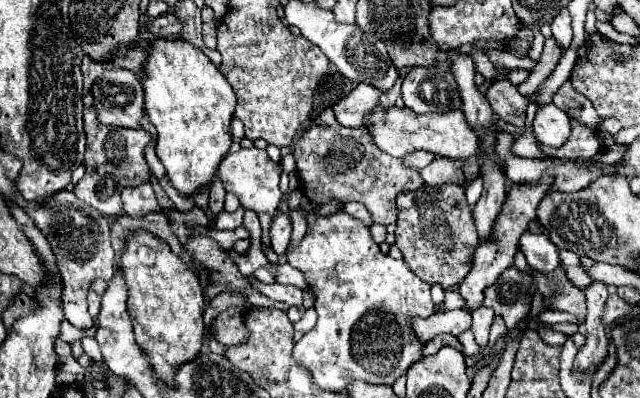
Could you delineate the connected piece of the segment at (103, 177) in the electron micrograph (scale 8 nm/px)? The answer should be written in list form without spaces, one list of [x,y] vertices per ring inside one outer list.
[[[85,108],[83,112],[83,126],[87,134],[87,150],[83,164],[87,168],[87,174],[79,180],[79,184],[73,188],[75,196],[83,200],[85,204],[91,204],[105,216],[115,216],[123,212],[121,204],[121,192],[129,186],[141,186],[151,182],[151,168],[145,160],[145,146],[149,144],[149,134],[141,130],[129,130],[129,128],[115,128],[115,126],[103,126],[97,120],[97,108]]]

